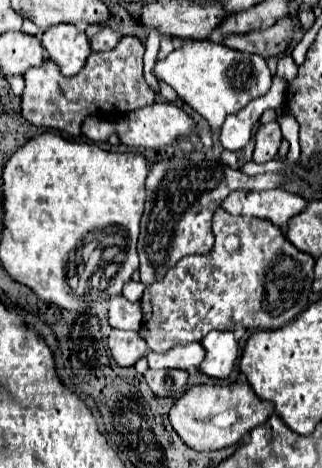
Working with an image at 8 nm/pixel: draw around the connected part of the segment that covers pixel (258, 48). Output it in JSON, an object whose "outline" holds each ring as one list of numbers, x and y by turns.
{"outline":[[283,17,267,31,251,31,249,35,233,35,233,39,225,39,223,45,237,51,245,51,245,53,257,53,263,59,281,57,293,45,293,29,295,29,293,19]]}

